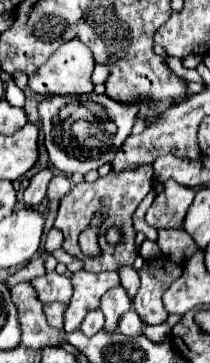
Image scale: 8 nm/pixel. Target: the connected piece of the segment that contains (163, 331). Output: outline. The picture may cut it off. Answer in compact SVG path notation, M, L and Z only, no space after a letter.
M169 315L167 322L159 325L144 325L144 335L153 342L161 343L169 339L172 334L173 325L180 322L182 315Z

